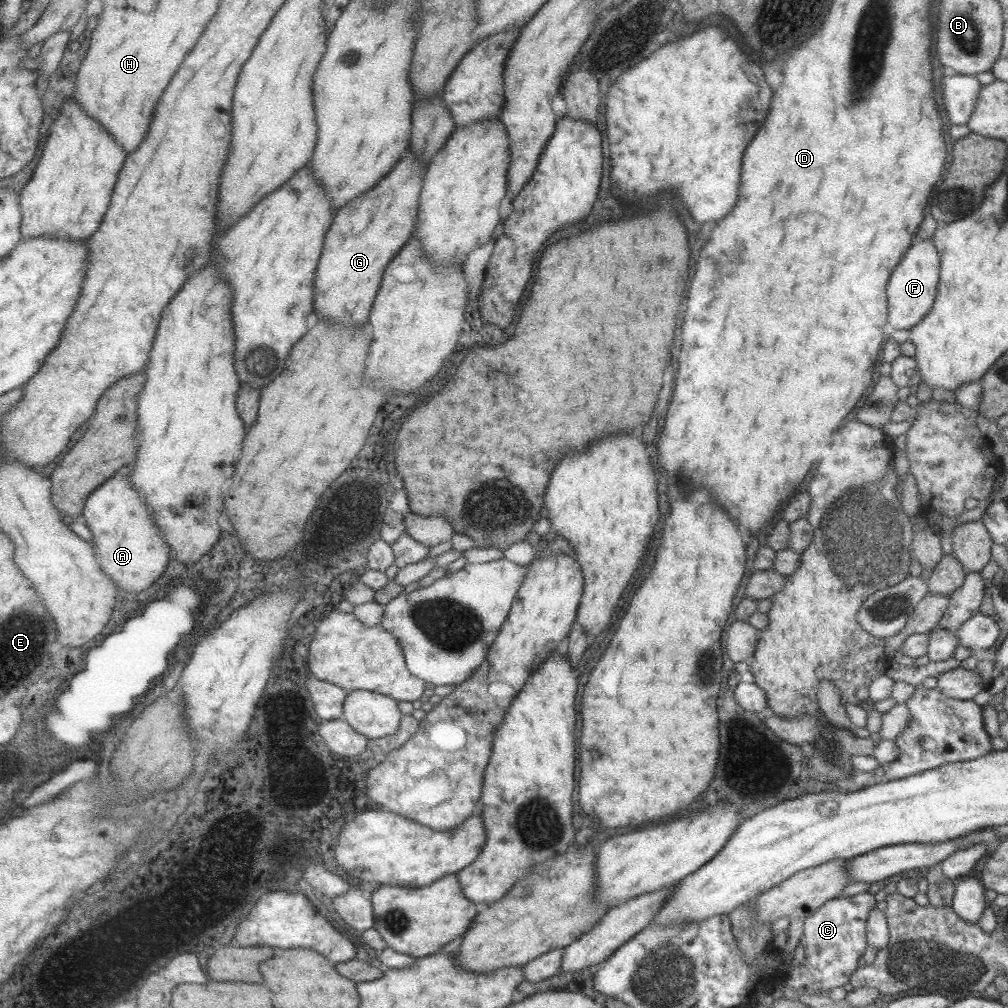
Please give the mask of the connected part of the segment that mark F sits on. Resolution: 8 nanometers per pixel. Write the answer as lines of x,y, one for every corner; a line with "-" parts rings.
915,234
897,266
891,271
886,284
888,322
895,330
909,330
929,312
935,300
940,271
939,253
931,240

